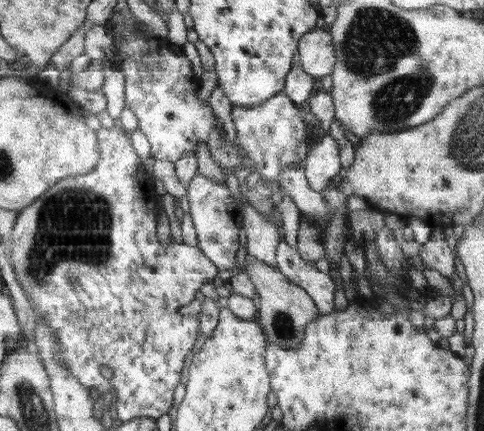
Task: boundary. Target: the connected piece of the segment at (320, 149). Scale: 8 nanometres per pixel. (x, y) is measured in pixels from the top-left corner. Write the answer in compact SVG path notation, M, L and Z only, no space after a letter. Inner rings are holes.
M328 135L321 142L308 147L302 162L305 164L303 172L309 188L321 193L324 188L336 181L341 169L337 143Z

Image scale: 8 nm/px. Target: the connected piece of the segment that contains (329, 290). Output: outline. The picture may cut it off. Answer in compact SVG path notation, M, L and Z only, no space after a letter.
M283 240L276 246L274 259L274 269L302 288L311 297L320 314L333 311L335 285L328 274L321 273L312 262L305 262L297 254L296 247L289 246Z

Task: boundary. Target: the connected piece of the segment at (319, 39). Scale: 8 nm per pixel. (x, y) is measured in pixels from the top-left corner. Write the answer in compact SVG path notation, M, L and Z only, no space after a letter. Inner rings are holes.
M313 28L299 38L297 54L299 66L314 79L332 73L335 56L327 28Z

